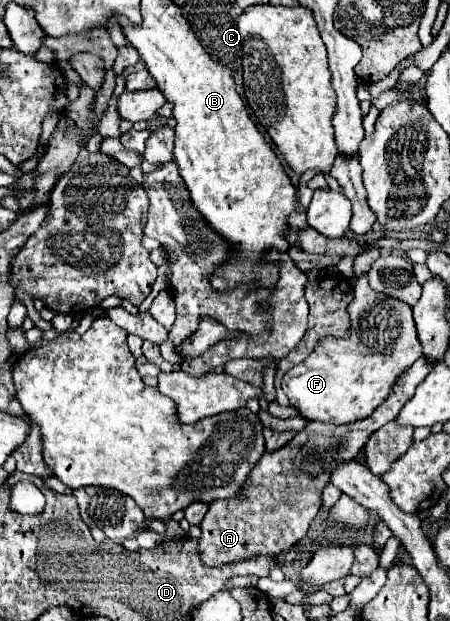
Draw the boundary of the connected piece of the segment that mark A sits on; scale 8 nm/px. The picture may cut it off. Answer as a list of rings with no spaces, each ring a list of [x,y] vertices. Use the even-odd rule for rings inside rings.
[[[419,358],[395,384],[393,394],[373,416],[357,420],[357,424],[321,424],[307,422],[295,438],[277,452],[265,452],[249,476],[249,484],[239,500],[215,500],[201,522],[201,538],[197,552],[201,562],[209,568],[251,560],[255,556],[279,556],[289,552],[301,538],[305,538],[309,524],[321,508],[321,492],[329,484],[331,474],[339,462],[355,460],[369,436],[383,424],[395,420],[405,402],[415,394],[417,384],[431,372],[433,364]]]

